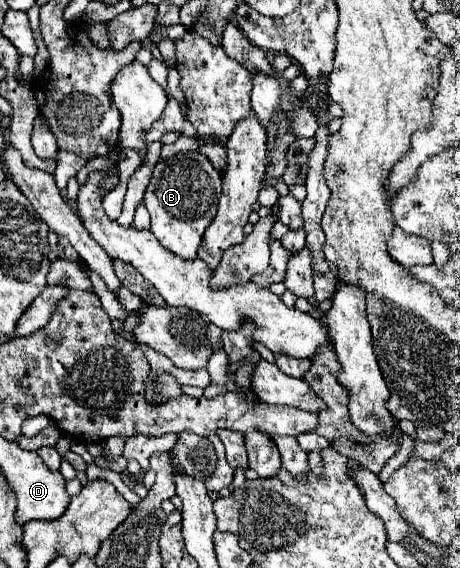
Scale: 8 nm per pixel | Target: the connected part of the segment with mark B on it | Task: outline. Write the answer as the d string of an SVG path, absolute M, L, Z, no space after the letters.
M198 151L178 153L166 161L156 163L148 191L144 195L144 205L152 217L150 231L156 235L160 245L182 259L190 261L196 259L202 235L206 227L214 221L220 191L222 191L220 173Z

